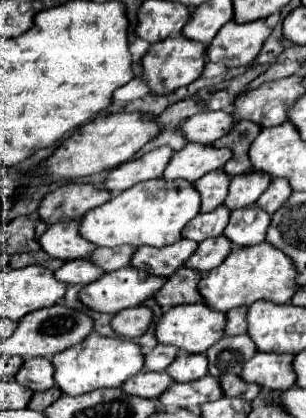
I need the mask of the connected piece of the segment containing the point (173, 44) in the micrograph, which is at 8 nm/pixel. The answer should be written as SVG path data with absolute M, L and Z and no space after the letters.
M181 35L179 37L167 37L165 41L153 43L147 49L145 57L141 59L141 67L143 67L141 79L149 85L151 93L169 95L169 93L177 91L179 87L185 87L185 85L193 83L201 75L203 65L205 65L205 45L189 41Z

